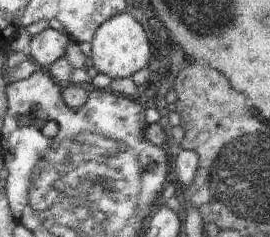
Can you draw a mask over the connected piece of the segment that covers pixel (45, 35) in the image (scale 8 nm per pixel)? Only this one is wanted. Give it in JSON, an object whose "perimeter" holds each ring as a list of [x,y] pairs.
{"perimeter":[[[51,28],[31,38],[28,54],[39,68],[49,67],[54,61],[66,57],[66,47],[71,40],[66,34]]]}

